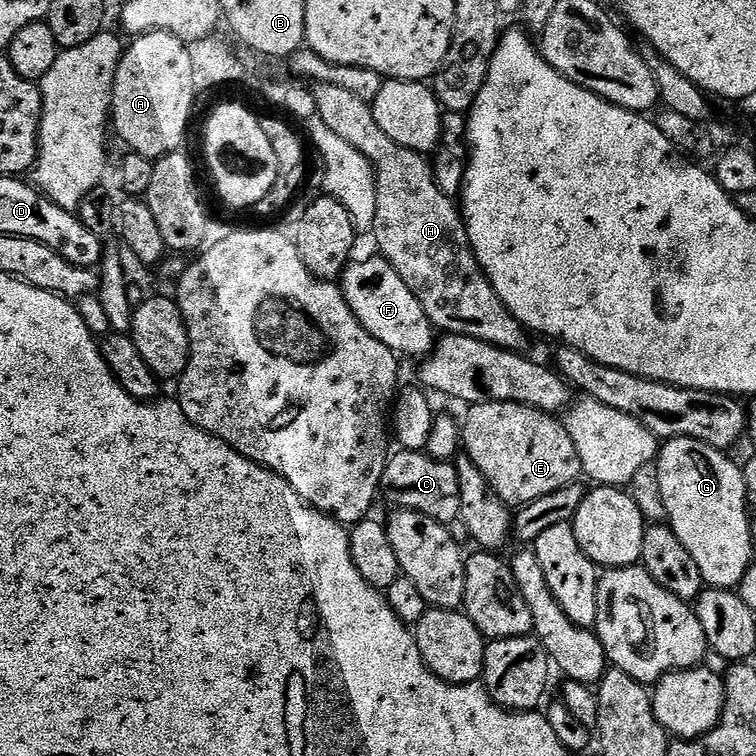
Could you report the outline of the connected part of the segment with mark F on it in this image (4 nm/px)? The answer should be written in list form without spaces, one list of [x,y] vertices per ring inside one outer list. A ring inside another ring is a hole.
[[[379,254],[369,260],[353,259],[344,270],[342,291],[348,305],[362,322],[362,326],[378,342],[382,342],[391,352],[404,356],[424,358],[432,352],[438,339],[437,329],[428,321],[424,307],[416,295],[402,282],[402,274],[394,270],[390,261]]]

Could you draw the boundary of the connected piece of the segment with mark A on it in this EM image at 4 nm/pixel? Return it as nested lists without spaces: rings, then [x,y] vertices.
[[[152,32],[135,37],[124,49],[124,57],[116,71],[116,82],[112,87],[111,127],[124,139],[129,153],[137,152],[147,159],[157,161],[161,156],[181,151],[188,136],[188,123],[192,120],[192,107],[196,104],[198,91],[194,80],[192,48],[170,32]]]

